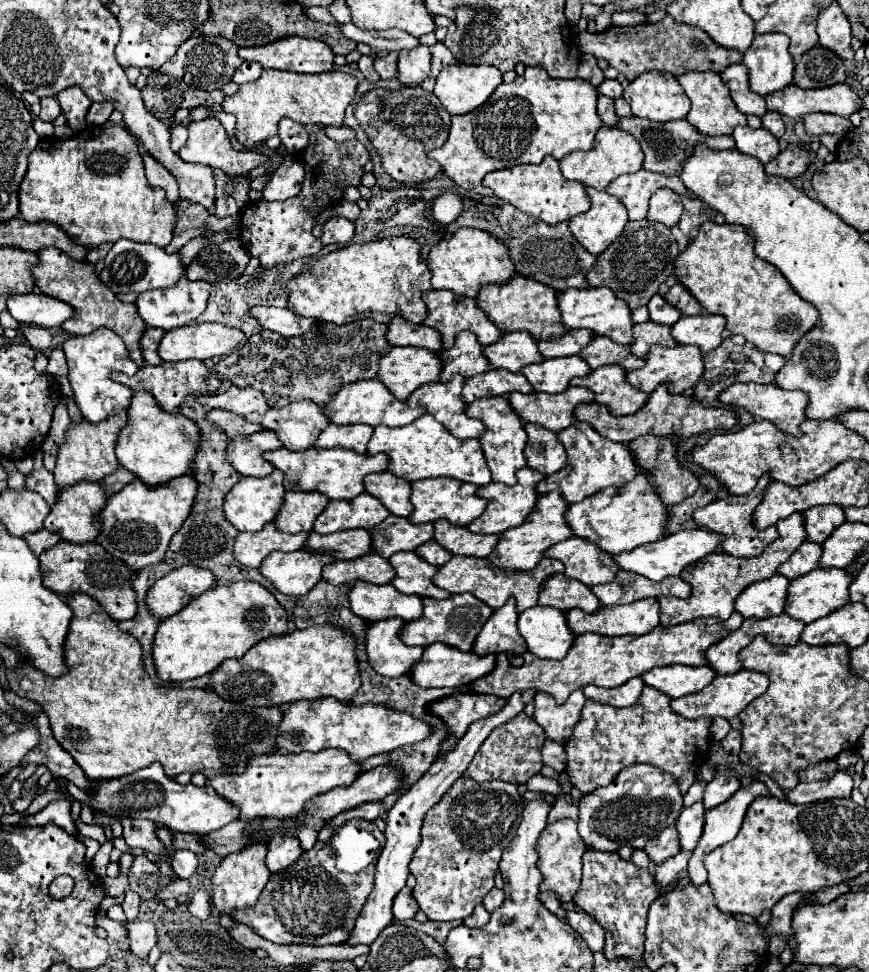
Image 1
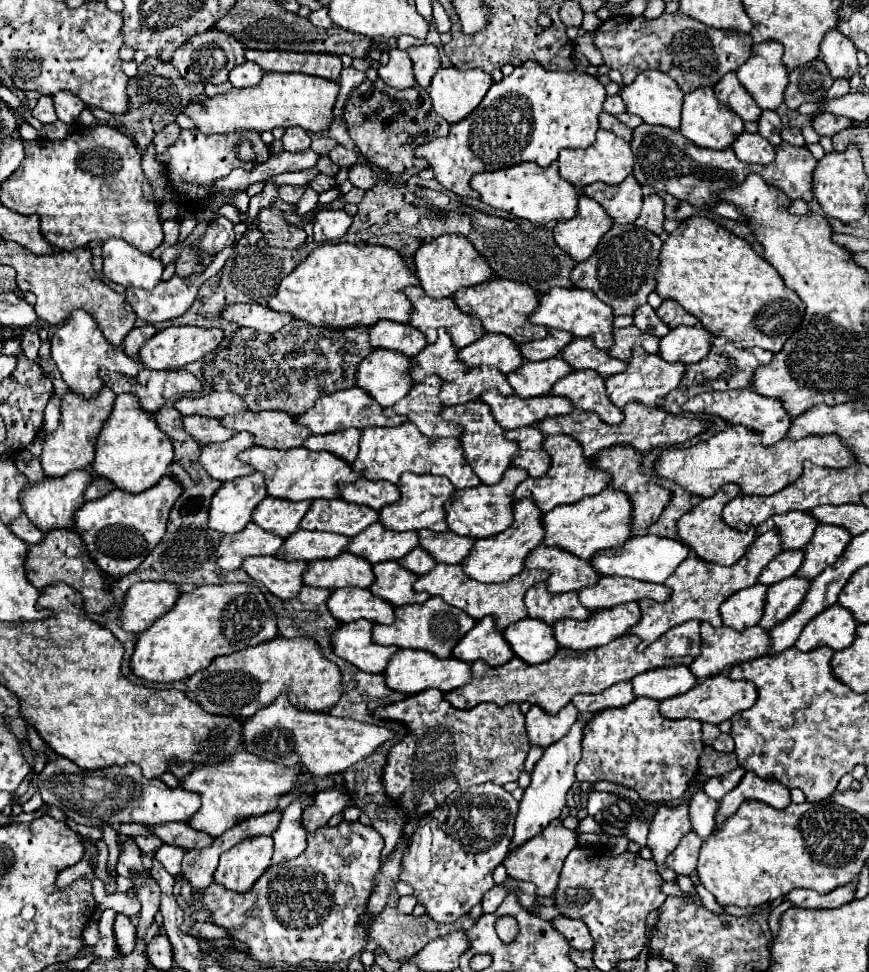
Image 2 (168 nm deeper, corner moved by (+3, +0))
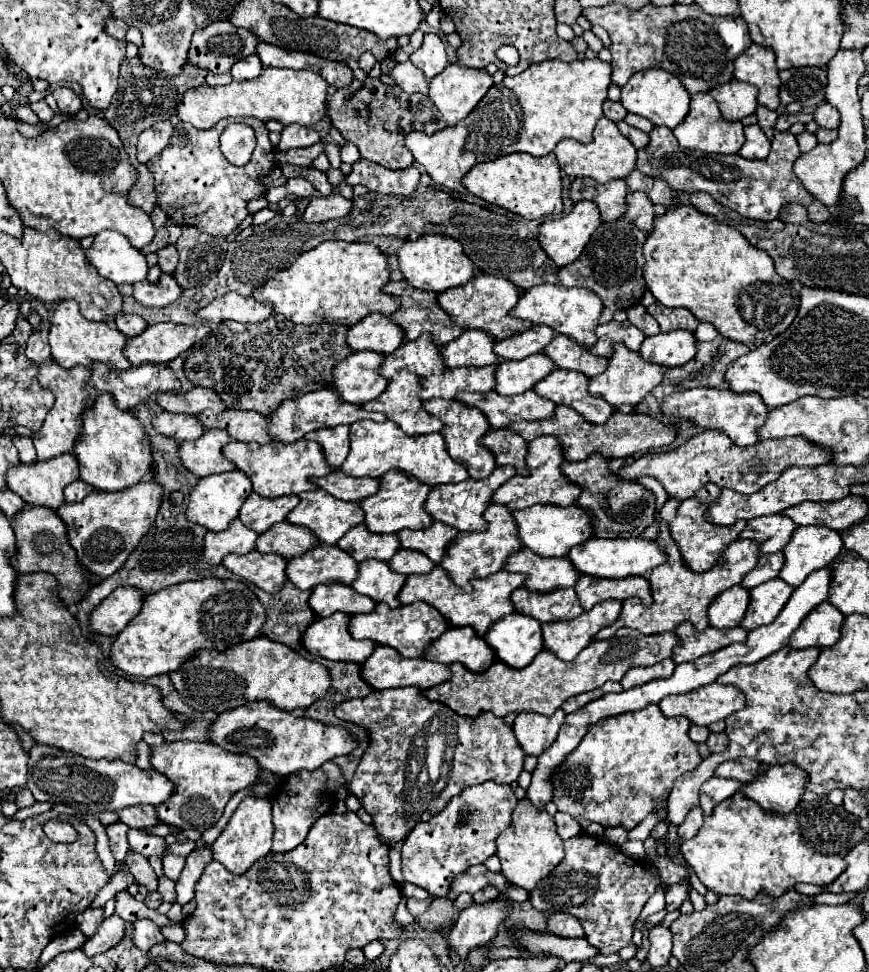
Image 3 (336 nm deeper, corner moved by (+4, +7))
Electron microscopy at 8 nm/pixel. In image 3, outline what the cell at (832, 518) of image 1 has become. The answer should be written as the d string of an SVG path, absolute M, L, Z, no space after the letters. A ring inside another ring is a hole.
M777 513L777 515L751 519L747 527L741 531L739 539L753 539L759 543L761 555L771 555L783 551L793 531L795 531L795 523L789 517Z

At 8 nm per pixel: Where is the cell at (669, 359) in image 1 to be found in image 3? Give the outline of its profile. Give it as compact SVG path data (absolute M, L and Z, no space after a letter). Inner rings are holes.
M615 345L607 369L601 375L589 379L589 393L609 401L611 407L619 407L619 405L635 407L655 385L661 383L661 379L663 379L663 367L643 361L639 353L625 349L625 345Z

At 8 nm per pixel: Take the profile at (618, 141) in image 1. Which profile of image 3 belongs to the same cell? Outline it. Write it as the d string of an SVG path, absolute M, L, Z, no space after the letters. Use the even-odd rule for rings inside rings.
M601 117L597 121L595 139L589 145L577 143L575 139L563 139L563 141L557 143L553 153L557 155L559 167L567 175L589 177L589 179L595 179L599 183L609 183L613 179L623 179L625 175L629 175L635 169L635 161L637 161L637 149L631 145L631 141L627 141L627 137L623 137L619 133L617 125L613 121L609 121L607 117Z

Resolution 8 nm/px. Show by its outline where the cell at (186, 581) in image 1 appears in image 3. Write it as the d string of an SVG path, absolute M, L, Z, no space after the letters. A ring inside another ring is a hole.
M119 587L91 611L89 629L97 635L115 637L143 605L143 593L135 587Z

